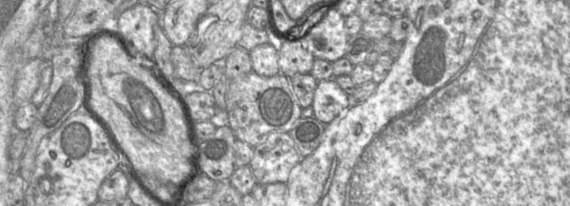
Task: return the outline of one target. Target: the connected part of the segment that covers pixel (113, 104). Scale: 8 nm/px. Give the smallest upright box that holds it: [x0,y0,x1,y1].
[82,34,191,183]

